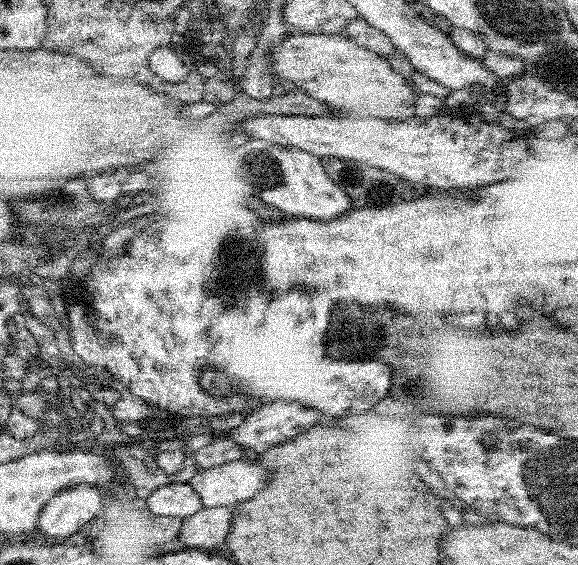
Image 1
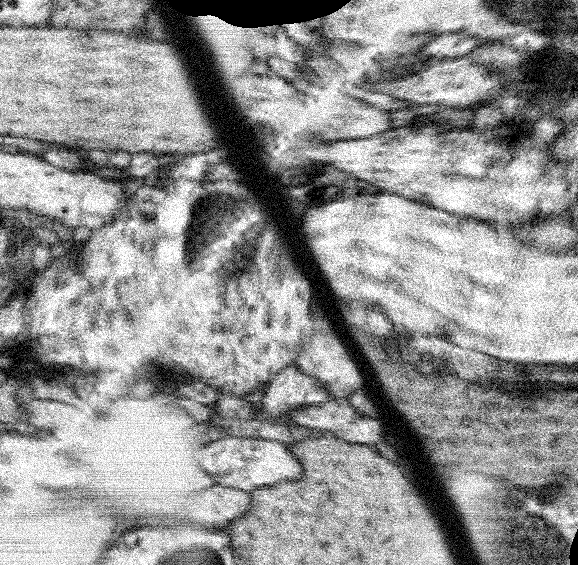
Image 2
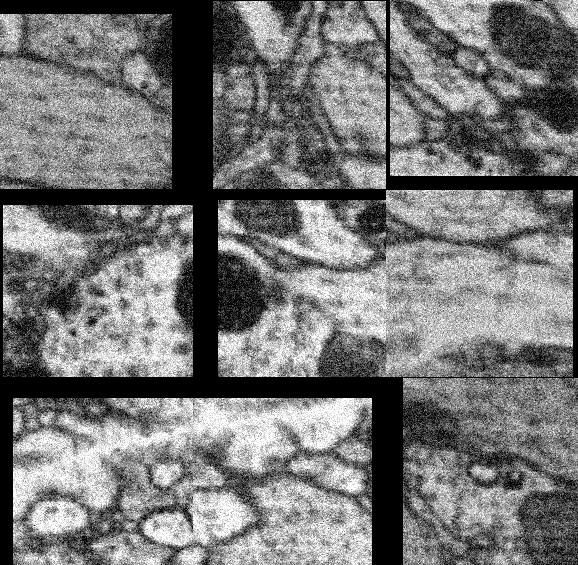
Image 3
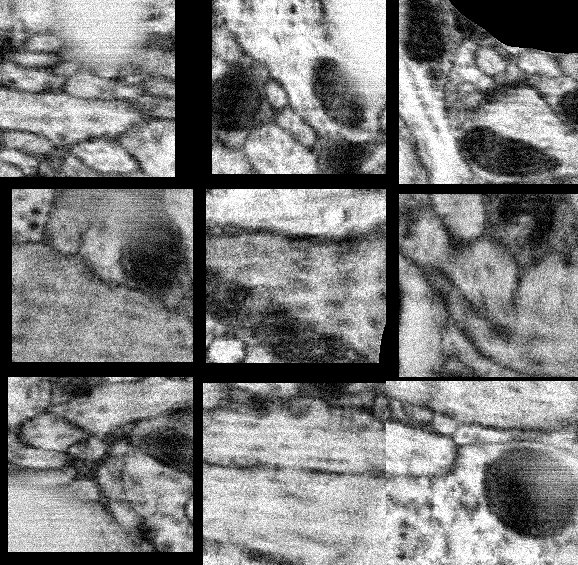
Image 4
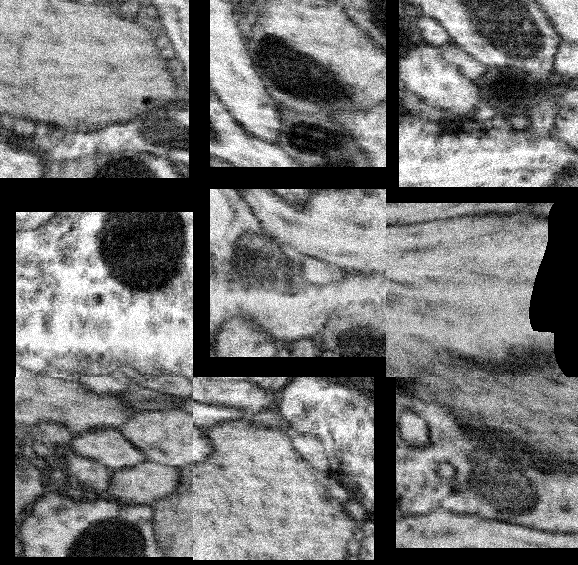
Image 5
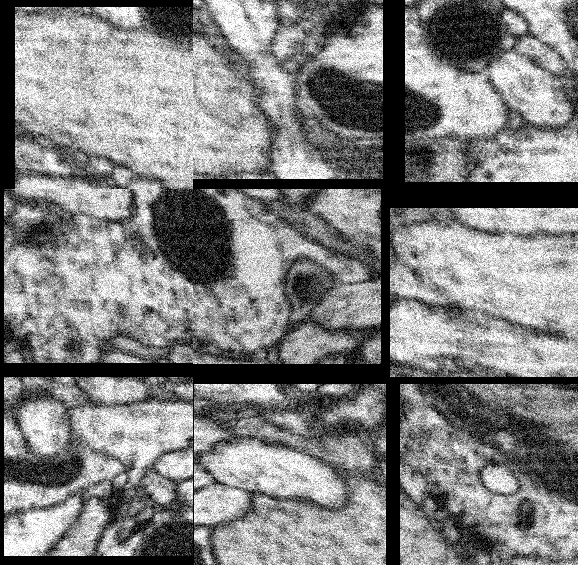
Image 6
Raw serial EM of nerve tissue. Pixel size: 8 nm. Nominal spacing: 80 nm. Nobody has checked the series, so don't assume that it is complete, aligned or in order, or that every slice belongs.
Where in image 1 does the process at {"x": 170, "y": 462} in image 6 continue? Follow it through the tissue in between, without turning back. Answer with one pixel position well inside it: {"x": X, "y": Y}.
{"x": 179, "y": 499}

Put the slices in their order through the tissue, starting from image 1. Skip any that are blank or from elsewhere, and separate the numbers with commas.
1, 3, 2, 5, 4, 6

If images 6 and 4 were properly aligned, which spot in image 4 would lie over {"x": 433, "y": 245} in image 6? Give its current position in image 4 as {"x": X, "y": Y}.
{"x": 566, "y": 291}

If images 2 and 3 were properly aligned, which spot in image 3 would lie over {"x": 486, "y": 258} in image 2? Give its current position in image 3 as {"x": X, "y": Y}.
{"x": 513, "y": 268}

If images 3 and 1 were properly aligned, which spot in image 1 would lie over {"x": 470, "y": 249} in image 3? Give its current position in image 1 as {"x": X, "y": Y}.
{"x": 484, "y": 196}

